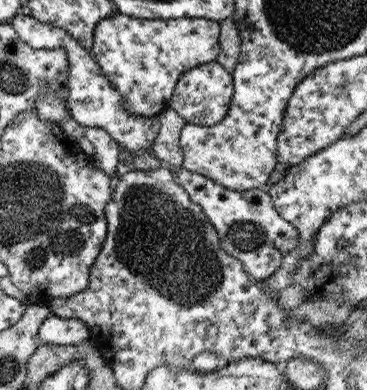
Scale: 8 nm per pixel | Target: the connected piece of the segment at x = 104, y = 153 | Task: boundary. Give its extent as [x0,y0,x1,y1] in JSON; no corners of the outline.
[84,126,121,178]

